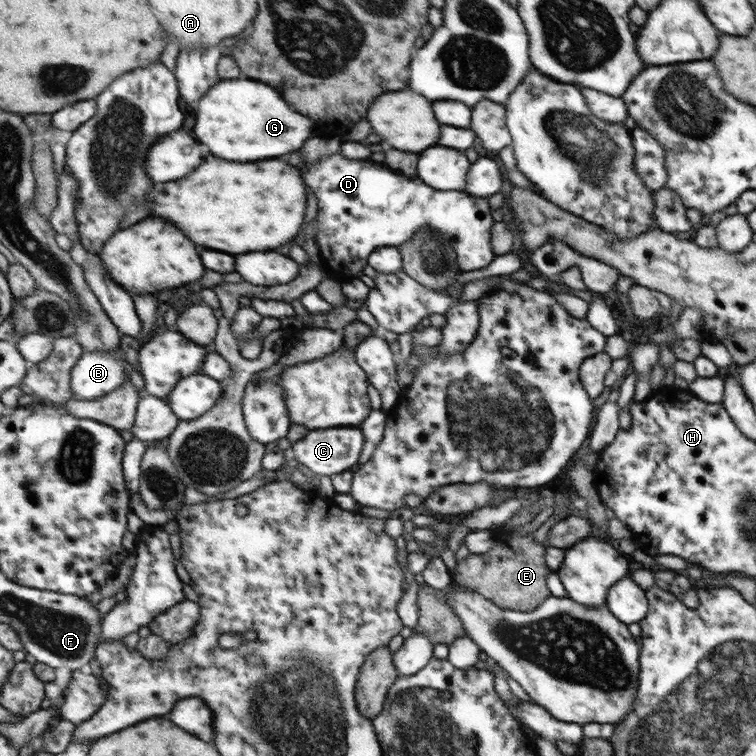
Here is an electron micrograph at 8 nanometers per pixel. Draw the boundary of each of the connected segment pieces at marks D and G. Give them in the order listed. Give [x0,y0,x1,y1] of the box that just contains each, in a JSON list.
[[301,152,494,283],[195,78,315,162]]

